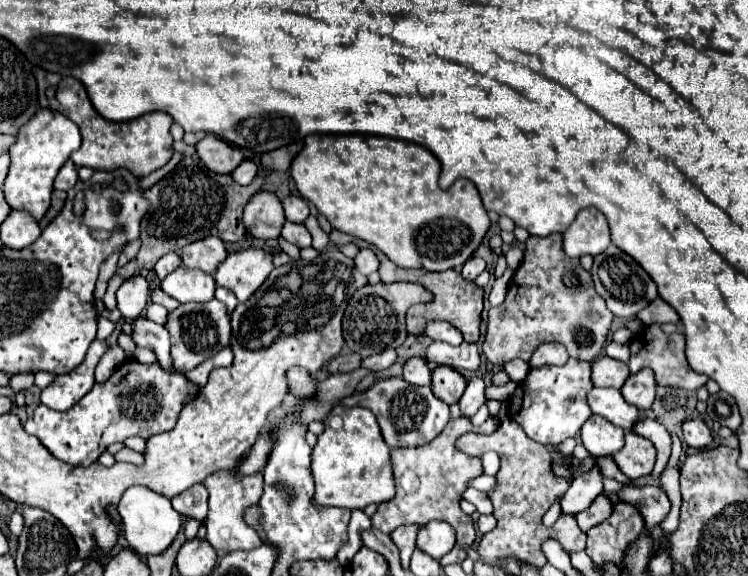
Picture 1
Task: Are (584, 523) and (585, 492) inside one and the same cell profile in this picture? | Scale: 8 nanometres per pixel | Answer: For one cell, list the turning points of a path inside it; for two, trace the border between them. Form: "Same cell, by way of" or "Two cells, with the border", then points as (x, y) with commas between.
Two cells, with the border (575, 516), (576, 514), (579, 514), (580, 512), (587, 510), (590, 507), (590, 504), (592, 504), (592, 502), (602, 493)

